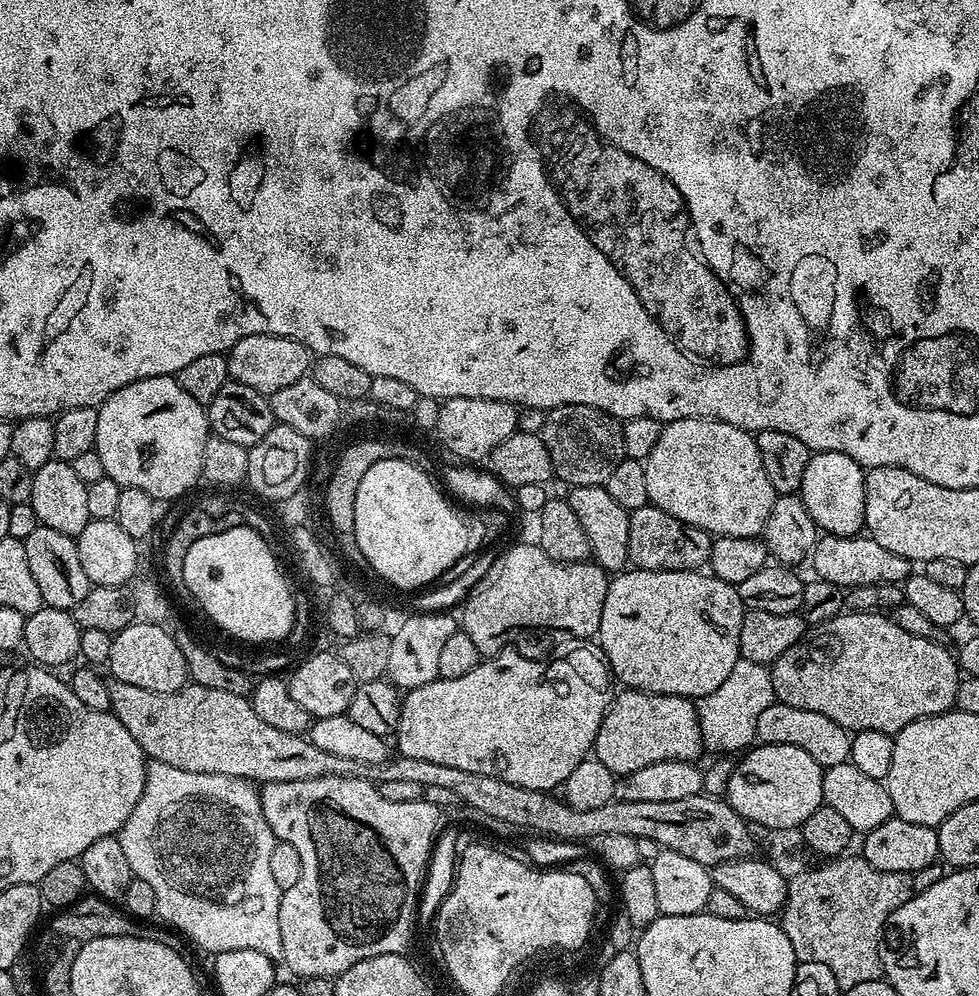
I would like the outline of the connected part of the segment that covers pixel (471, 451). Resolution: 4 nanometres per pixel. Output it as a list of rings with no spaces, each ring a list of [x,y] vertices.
[[[450,398],[443,401],[438,414],[438,422],[434,429],[435,435],[440,435],[440,440],[464,462],[480,462],[478,460],[491,457],[492,451],[498,446],[498,442],[506,442],[518,431],[516,426],[517,405],[508,404],[504,400],[487,400],[486,398]]]

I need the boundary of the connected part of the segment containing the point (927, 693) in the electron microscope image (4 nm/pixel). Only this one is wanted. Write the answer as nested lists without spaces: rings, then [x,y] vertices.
[[[845,610],[840,615],[835,616],[833,620],[826,621],[825,624],[815,625],[799,642],[790,646],[790,650],[786,650],[786,654],[782,654],[782,658],[778,658],[772,663],[770,667],[772,669],[772,681],[774,682],[774,694],[779,703],[786,706],[798,706],[798,710],[814,710],[814,714],[822,714],[825,718],[831,718],[832,721],[838,722],[838,726],[848,729],[853,734],[862,730],[882,730],[895,734],[906,726],[910,726],[910,722],[921,720],[924,716],[937,716],[943,712],[953,711],[958,686],[962,679],[962,669],[957,657],[953,653],[951,656],[947,652],[948,650],[945,645],[935,644],[926,638],[918,638],[918,634],[910,634],[908,631],[902,630],[902,626],[895,624],[887,615],[879,612],[850,612]]]

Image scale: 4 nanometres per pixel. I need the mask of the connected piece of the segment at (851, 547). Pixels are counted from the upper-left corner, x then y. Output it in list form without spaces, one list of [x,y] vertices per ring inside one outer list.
[[[867,534],[855,536],[821,535],[812,549],[810,565],[817,577],[826,582],[834,582],[834,586],[845,590],[854,586],[870,586],[878,582],[890,582],[903,585],[910,575],[910,561],[886,550],[886,546],[878,546]]]

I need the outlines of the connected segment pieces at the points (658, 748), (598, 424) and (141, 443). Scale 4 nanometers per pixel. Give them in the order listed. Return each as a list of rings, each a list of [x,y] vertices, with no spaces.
[[[620,690],[615,693],[613,702],[604,715],[602,726],[596,735],[594,756],[606,766],[617,778],[630,774],[634,770],[642,770],[642,766],[650,766],[654,762],[667,760],[699,761],[700,752],[705,751],[702,730],[698,722],[696,705],[687,696],[655,696],[652,692]]]
[[[563,404],[547,409],[547,413],[539,436],[550,450],[555,479],[565,480],[568,486],[604,485],[614,466],[625,459],[621,421],[609,412],[581,404]]]
[[[155,376],[154,378],[142,378],[138,382],[130,382],[126,386],[122,386],[122,390],[110,394],[110,398],[106,398],[103,404],[99,405],[98,434],[96,435],[94,451],[98,454],[98,458],[102,458],[105,476],[109,476],[111,480],[118,482],[121,488],[146,490],[146,494],[150,494],[156,501],[164,502],[164,500],[178,499],[183,492],[188,492],[196,483],[201,483],[202,450],[206,450],[206,442],[208,441],[209,435],[210,429],[205,405],[199,404],[194,398],[190,398],[190,394],[186,394],[186,390],[182,390],[182,386],[176,380],[175,376]]]

